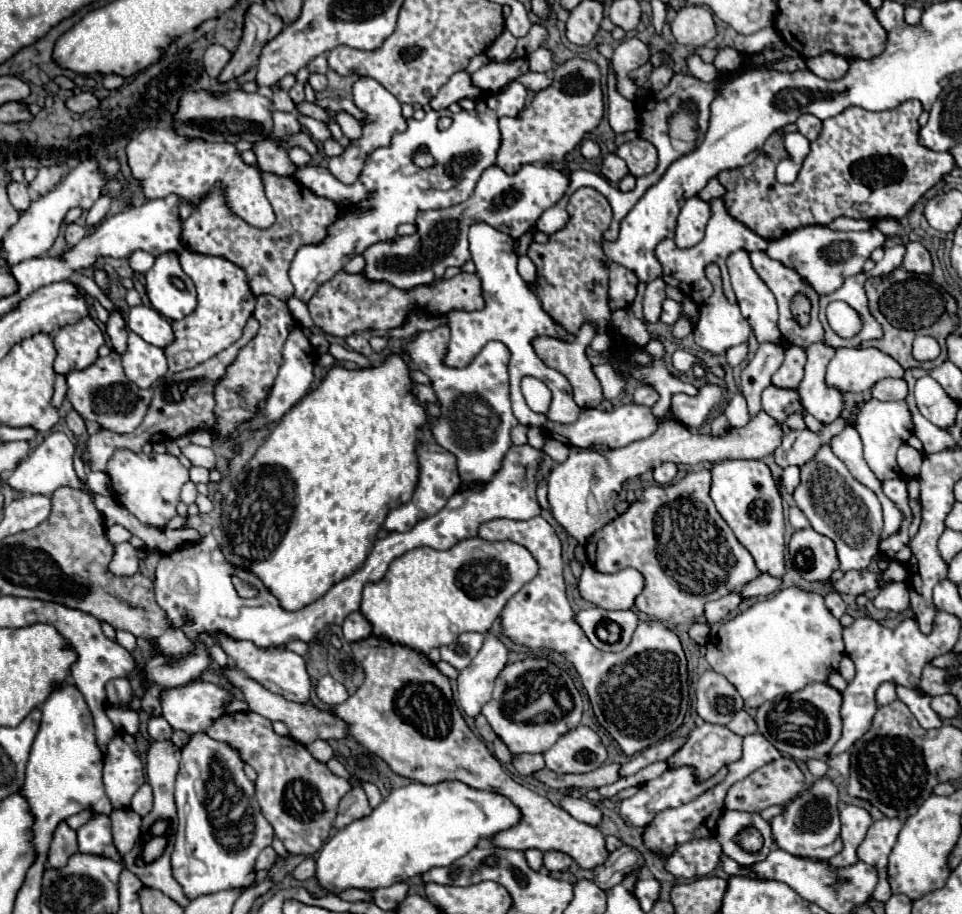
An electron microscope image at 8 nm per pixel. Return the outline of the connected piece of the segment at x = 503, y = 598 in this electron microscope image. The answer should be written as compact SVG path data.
M468 538L450 550L434 550L422 546L396 558L390 564L382 582L368 584L364 588L360 610L372 622L376 636L428 654L432 648L440 648L454 642L454 638L464 632L488 632L510 596L514 596L536 574L538 564L532 554L524 546L510 540L488 542L482 538Z

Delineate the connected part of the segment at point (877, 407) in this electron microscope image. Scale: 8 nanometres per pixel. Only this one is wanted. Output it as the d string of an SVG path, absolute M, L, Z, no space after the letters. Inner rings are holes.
M872 398L856 414L854 426L860 432L860 438L864 442L864 458L868 462L870 470L876 474L876 478L880 482L890 480L890 478L898 478L900 468L896 464L896 450L898 450L900 444L906 444L906 440L908 440L908 436L912 434L912 428L914 428L906 402L904 400L900 400L900 402L882 402L882 400Z

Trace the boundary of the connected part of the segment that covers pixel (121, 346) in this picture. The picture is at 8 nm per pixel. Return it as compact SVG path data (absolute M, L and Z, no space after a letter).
M118 310L110 312L110 318L106 322L106 334L112 340L114 350L122 354L126 350L126 338L128 338L128 334L126 334L126 322L122 320L122 316L120 316Z

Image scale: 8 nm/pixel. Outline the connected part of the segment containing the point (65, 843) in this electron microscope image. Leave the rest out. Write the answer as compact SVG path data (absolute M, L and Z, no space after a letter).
M60 822L58 828L54 830L52 844L50 844L50 850L48 850L48 862L50 862L50 866L52 868L66 866L68 858L72 854L76 854L76 852L78 852L76 832L66 822Z

